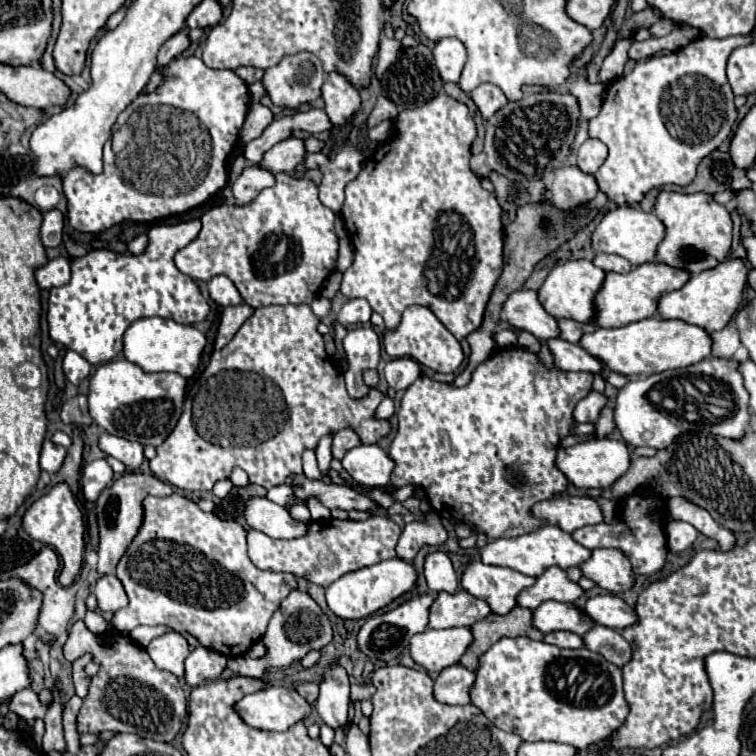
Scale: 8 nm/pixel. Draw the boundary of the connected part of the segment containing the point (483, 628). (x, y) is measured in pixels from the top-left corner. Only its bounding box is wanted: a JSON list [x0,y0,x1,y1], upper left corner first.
[460,608,544,672]

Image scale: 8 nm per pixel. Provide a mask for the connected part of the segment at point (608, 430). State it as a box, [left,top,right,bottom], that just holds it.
[596,406,616,438]

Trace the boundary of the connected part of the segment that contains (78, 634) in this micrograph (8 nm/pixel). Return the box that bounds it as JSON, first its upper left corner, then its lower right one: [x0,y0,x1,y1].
[64,620,186,742]

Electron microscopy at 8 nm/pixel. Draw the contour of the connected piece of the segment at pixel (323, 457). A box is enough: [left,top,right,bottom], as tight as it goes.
[316,436,332,484]

